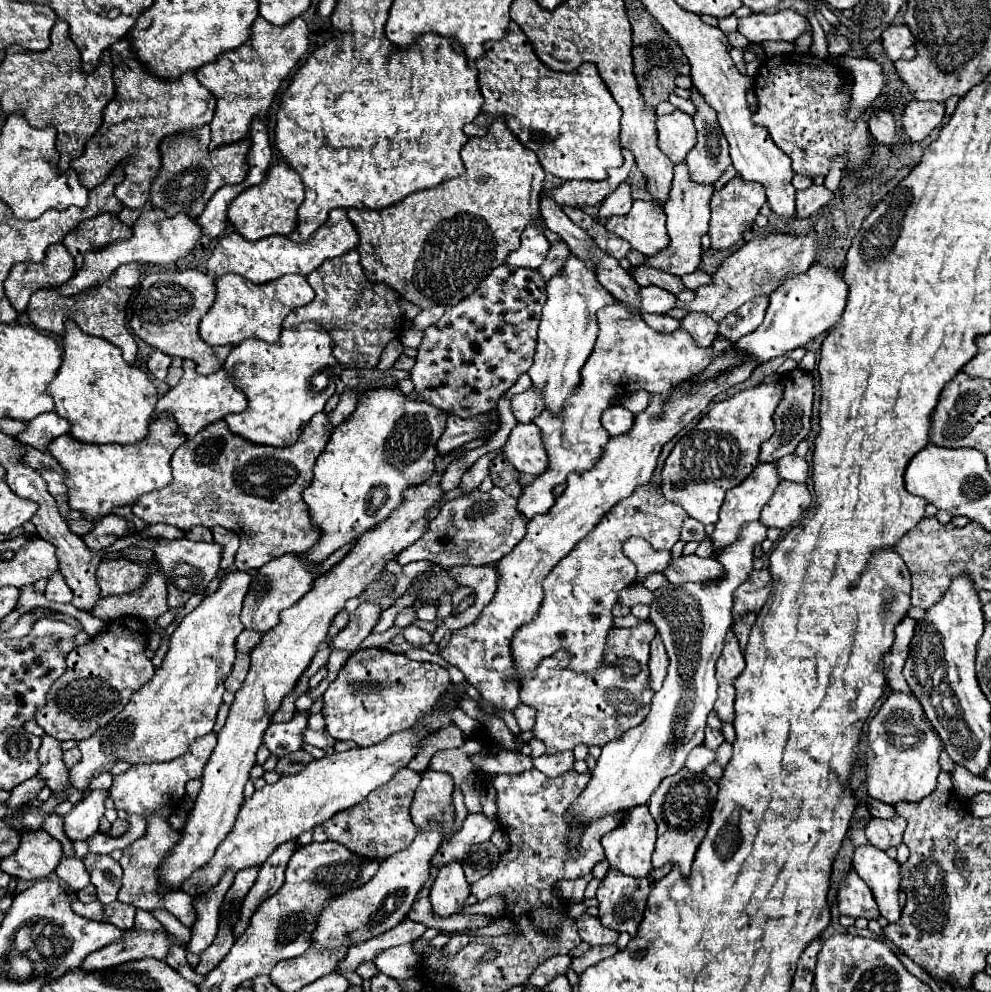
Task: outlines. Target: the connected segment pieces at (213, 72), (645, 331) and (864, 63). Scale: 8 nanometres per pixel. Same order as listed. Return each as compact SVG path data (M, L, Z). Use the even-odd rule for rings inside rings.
M258 16L252 24L252 34L246 44L236 50L228 50L218 60L208 62L196 72L196 78L216 96L216 112L210 122L212 142L210 148L222 144L234 144L250 134L252 122L264 120L274 100L276 90L290 70L298 64L302 54L308 50L308 26L302 18L294 18L286 26L274 26Z
M612 304L608 308L598 310L598 338L590 358L582 368L582 384L574 396L566 400L564 410L558 416L552 416L544 410L534 424L542 432L544 450L548 456L548 468L544 474L536 476L534 482L524 488L522 496L518 498L516 510L530 522L536 514L546 514L552 504L556 502L552 490L554 486L566 482L570 472L584 472L584 468L592 468L592 464L600 458L602 446L608 442L608 434L600 424L600 414L604 408L612 406L618 398L626 392L646 390L646 392L664 392L678 382L692 378L708 366L708 358L712 348L700 348L694 340L678 328L672 334L654 332L642 318L632 316L622 304Z
M852 58L852 64L848 60L848 66L842 66L842 70L852 72L852 100L848 106L848 120L856 122L864 110L880 96L880 90L884 86L882 70L880 66L870 58Z

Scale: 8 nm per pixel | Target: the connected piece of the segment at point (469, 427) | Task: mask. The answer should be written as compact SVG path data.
M480 414L472 420L462 420L462 418L450 416L448 426L446 426L444 434L440 436L440 442L436 444L436 450L440 456L446 456L448 452L464 446L466 442L480 438L486 428L492 428L492 430L498 428L496 422L488 420L488 414Z

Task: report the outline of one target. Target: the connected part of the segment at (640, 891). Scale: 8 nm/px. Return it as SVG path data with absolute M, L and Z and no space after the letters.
M664 866L660 870L652 870L650 878L632 878L626 874L620 874L616 870L610 870L606 878L602 880L602 886L596 894L598 898L598 910L600 910L600 922L606 928L612 928L616 932L628 932L630 936L636 936L638 926L642 922L642 914L646 908L646 898L652 892L652 884L656 884L660 878L668 874L670 866Z

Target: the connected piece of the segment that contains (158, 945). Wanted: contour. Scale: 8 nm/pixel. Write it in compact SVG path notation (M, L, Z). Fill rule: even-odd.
M128 930L120 942L114 942L110 946L104 946L104 950L96 950L96 954L90 954L82 968L86 972L98 972L110 966L118 966L132 960L142 958L158 958L164 960L168 948L172 944L178 944L170 934L160 932L142 932L142 930Z

